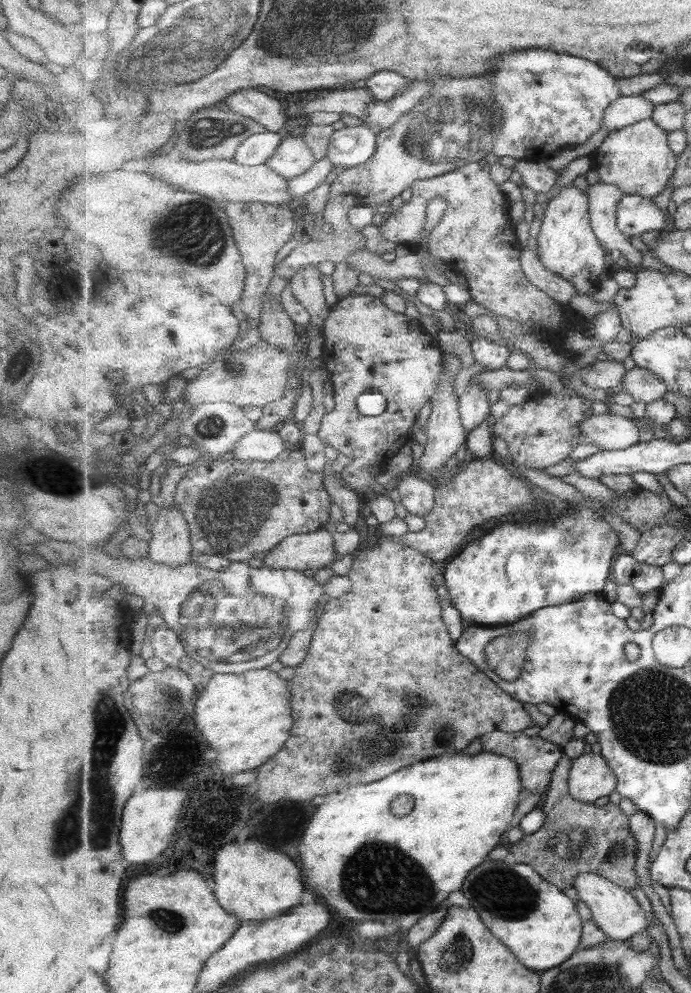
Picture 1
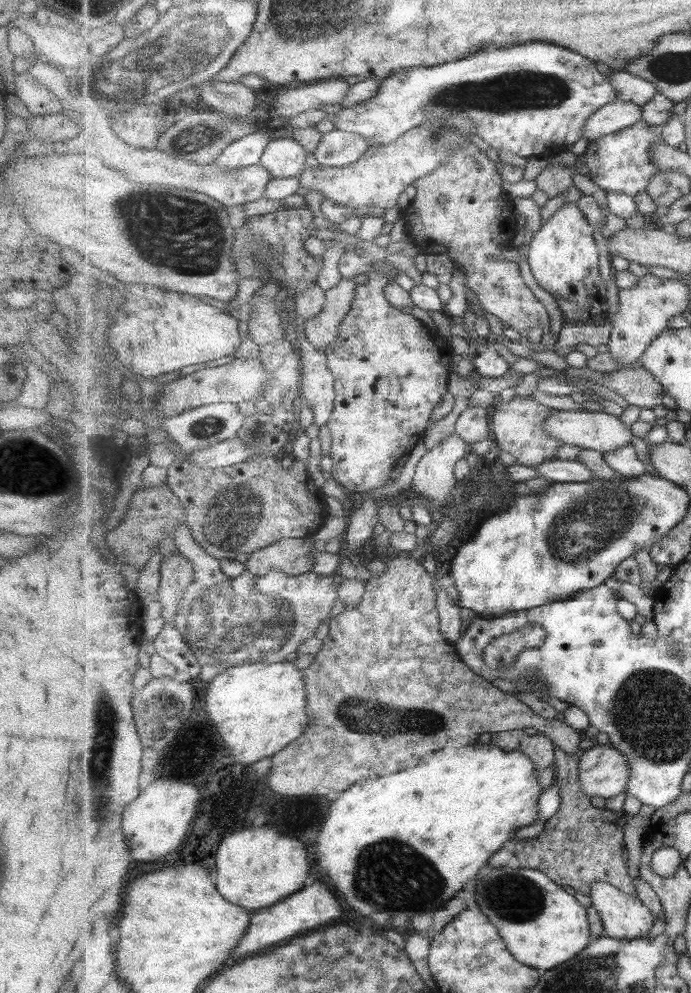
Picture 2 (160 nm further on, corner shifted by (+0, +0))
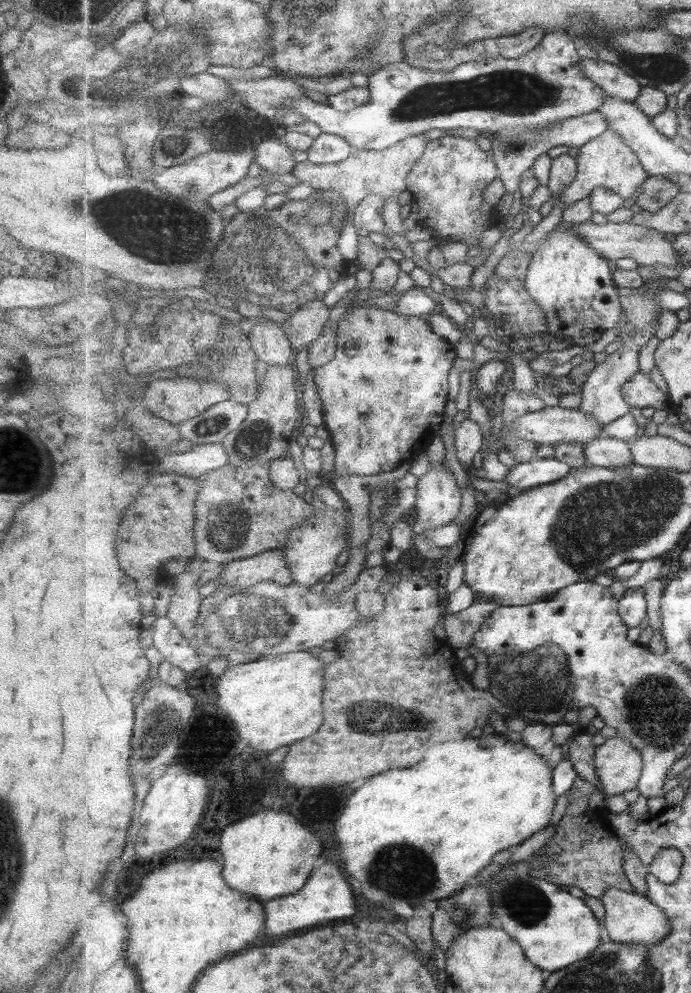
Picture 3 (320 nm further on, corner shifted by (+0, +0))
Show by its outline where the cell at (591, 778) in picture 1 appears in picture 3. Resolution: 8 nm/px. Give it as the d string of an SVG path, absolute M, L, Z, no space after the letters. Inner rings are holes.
M614 736L606 739L596 751L601 788L610 795L638 790L644 768L644 756L630 740Z

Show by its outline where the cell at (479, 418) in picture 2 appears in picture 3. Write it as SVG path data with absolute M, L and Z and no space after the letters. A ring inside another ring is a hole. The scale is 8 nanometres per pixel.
M471 419L462 421L455 430L456 457L463 469L470 469L474 464L475 457L483 446L483 432L481 428Z

